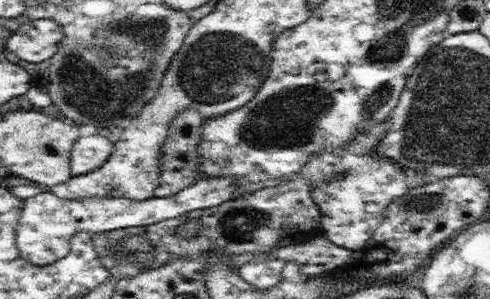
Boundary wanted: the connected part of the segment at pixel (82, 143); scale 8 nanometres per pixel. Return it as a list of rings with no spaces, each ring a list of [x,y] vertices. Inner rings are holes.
[[[101,135],[79,137],[69,155],[73,177],[99,169],[109,159],[111,153],[113,153],[113,141],[107,141]]]

